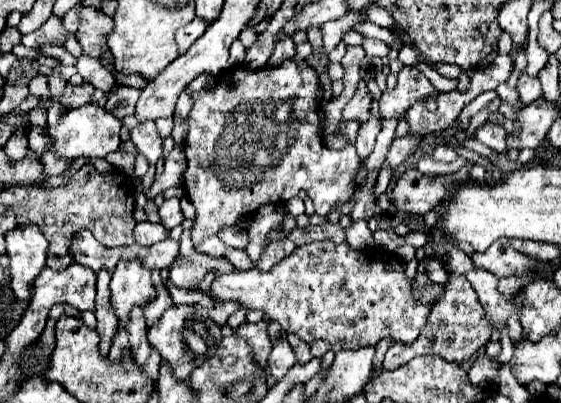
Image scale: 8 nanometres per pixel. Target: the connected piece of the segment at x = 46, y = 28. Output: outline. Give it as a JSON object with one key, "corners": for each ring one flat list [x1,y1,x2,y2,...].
{"corners":[[50,16,36,32,22,36,22,44,26,48,40,48,44,44,62,46,68,40,68,36,70,36,70,32,66,32,66,28,62,26,62,18]]}

